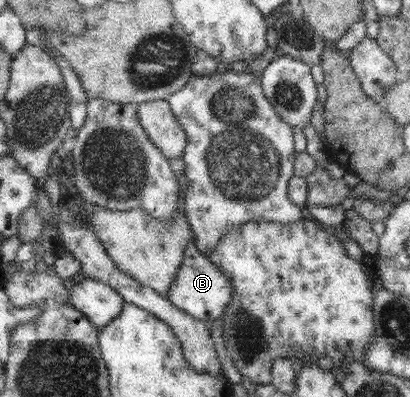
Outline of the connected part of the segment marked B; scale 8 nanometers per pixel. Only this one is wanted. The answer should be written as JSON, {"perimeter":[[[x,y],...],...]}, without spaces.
{"perimeter":[[[195,241],[189,244],[188,251],[181,264],[180,272],[172,285],[169,301],[180,311],[209,322],[221,318],[234,300],[234,285],[230,277],[206,254],[200,252]]]}

